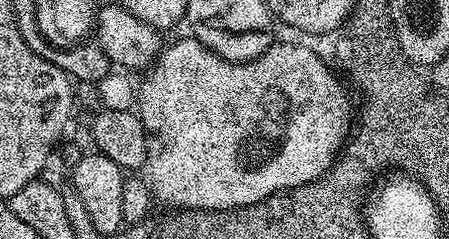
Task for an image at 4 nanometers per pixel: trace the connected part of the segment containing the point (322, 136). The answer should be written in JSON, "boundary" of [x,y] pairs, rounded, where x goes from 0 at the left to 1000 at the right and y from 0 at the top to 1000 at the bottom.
{"boundary":[[[412,146],[405,172],[385,172],[365,192],[345,251],[332,272],[325,314],[310,339],[310,385],[301,406],[301,456],[310,477],[325,556],[332,561],[327,598],[327,665],[321,720],[332,724],[327,770],[332,803],[352,845],[359,841],[385,883],[405,874],[537,874],[546,858],[563,858],[612,808],[630,808],[637,791],[655,791],[668,774],[693,766],[733,711],[733,695],[759,636],[780,552],[782,510],[791,490],[788,427],[780,377],[757,339],[728,259],[695,201],[679,201],[664,180],[610,180],[595,213],[557,255],[508,255],[472,222],[452,176],[428,146]]]}

